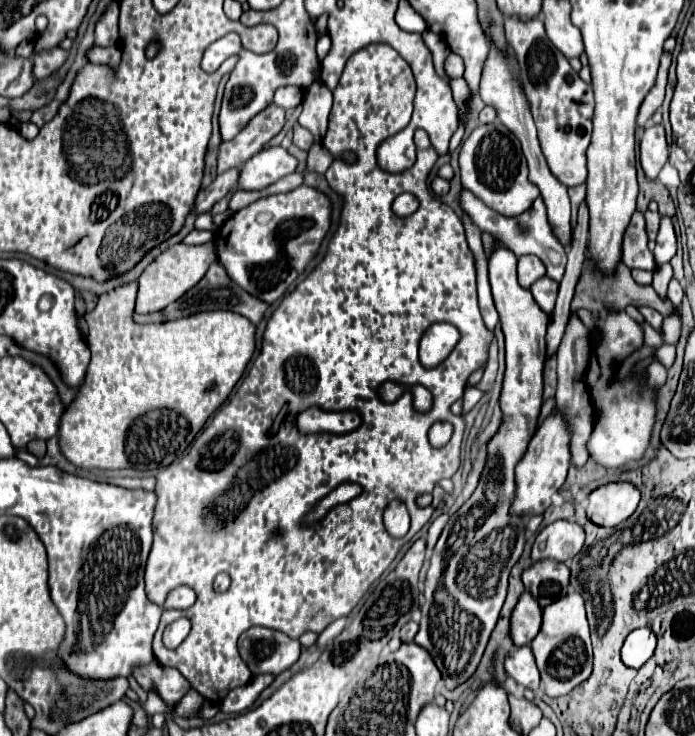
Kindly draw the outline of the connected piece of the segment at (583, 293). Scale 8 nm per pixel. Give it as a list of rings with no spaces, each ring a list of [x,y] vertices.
[[[586,259],[584,275],[578,281],[576,293],[574,293],[574,299],[572,299],[572,307],[570,307],[572,311],[578,311],[582,307],[592,307],[594,311],[600,311],[600,305],[602,305],[602,309],[624,309],[626,305],[634,305],[634,307],[648,305],[648,307],[656,309],[658,313],[668,315],[674,309],[674,305],[668,299],[662,301],[650,285],[636,285],[636,281],[630,275],[630,269],[624,267],[624,263],[618,265],[618,271],[612,275],[612,279],[606,279],[606,277],[598,275],[598,271],[594,271],[594,267],[590,267],[590,265],[592,263]]]

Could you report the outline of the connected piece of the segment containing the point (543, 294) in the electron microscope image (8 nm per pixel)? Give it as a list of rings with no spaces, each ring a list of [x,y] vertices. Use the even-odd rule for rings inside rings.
[[[542,277],[540,283],[534,283],[532,285],[532,295],[536,299],[536,303],[540,305],[542,311],[546,311],[548,315],[554,311],[554,305],[556,305],[556,293],[558,293],[558,283],[548,279],[548,277]]]

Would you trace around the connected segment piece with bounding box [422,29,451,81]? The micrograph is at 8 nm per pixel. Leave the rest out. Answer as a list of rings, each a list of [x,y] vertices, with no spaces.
[[[429,29],[424,31],[424,33],[422,34],[422,38],[432,53],[436,72],[438,73],[438,75],[440,75],[440,77],[449,81],[450,79],[446,75],[443,66],[446,57],[451,52],[446,41],[444,41],[441,35],[429,31]]]

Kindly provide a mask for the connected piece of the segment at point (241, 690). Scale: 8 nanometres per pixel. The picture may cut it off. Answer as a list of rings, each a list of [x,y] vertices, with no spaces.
[[[256,675],[250,683],[246,683],[244,687],[238,687],[234,691],[228,693],[228,697],[222,701],[222,711],[224,713],[242,713],[246,711],[256,697],[274,681],[274,675]]]

